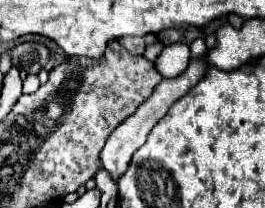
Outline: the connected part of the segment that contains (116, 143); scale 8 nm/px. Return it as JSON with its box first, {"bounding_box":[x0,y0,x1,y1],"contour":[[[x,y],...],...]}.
{"bounding_box":[100,60,206,182],"contour":[[[190,60],[190,66],[186,68],[186,72],[182,72],[178,78],[162,80],[162,82],[154,88],[152,96],[150,96],[144,104],[140,104],[138,110],[136,110],[132,116],[128,116],[128,118],[110,134],[106,146],[104,146],[102,152],[100,152],[100,162],[102,162],[102,168],[112,176],[114,182],[118,182],[118,178],[128,170],[128,164],[130,164],[130,160],[132,160],[132,154],[146,142],[146,134],[152,130],[152,126],[168,112],[168,108],[170,108],[178,98],[182,98],[190,88],[196,86],[196,82],[204,76],[204,70],[206,70],[206,62],[204,62],[204,60]]]}

